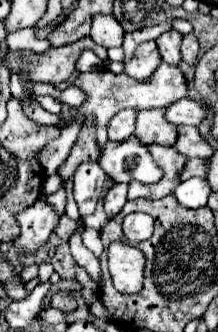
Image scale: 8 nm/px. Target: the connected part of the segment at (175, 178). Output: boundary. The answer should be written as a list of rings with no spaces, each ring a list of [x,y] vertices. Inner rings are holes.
[[[149,145],[149,151],[157,165],[165,171],[163,179],[155,185],[143,185],[143,183],[129,183],[129,199],[163,199],[165,195],[171,195],[173,189],[181,183],[181,169],[185,167],[187,157],[177,153],[173,147],[161,147],[161,145]]]

